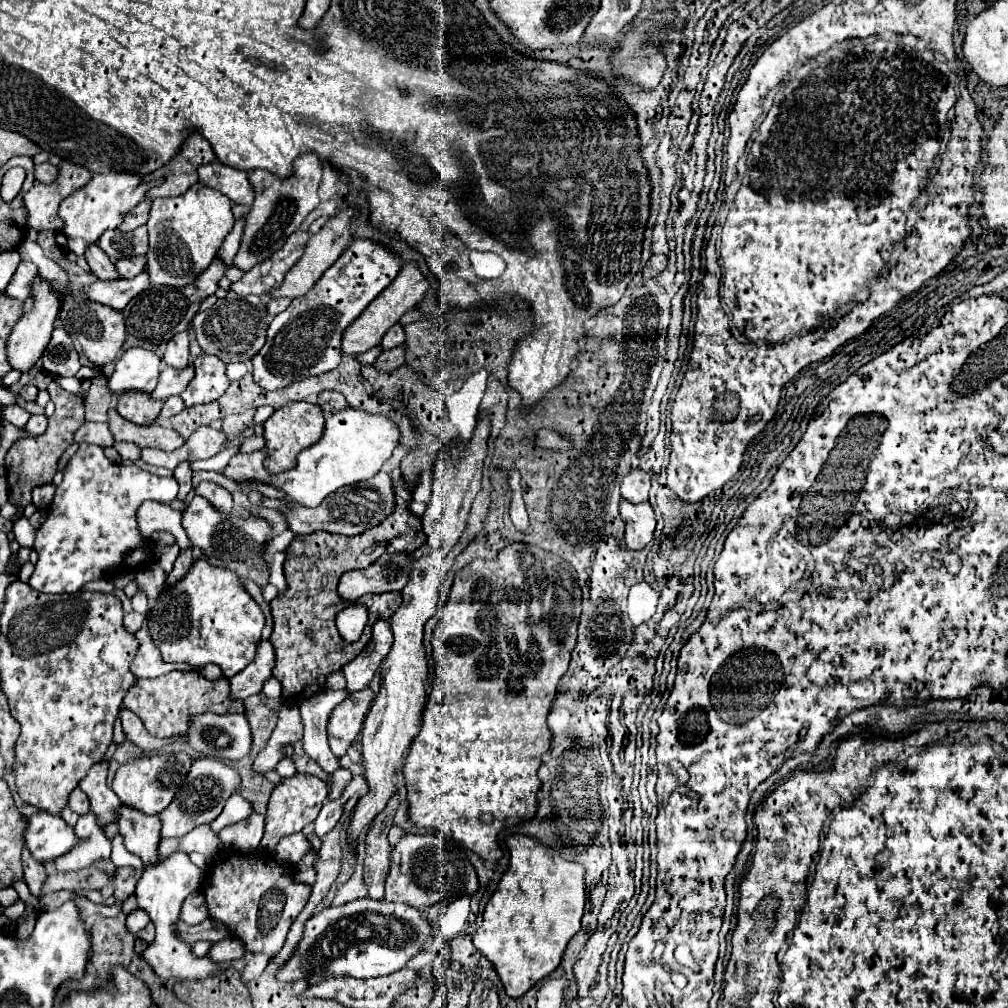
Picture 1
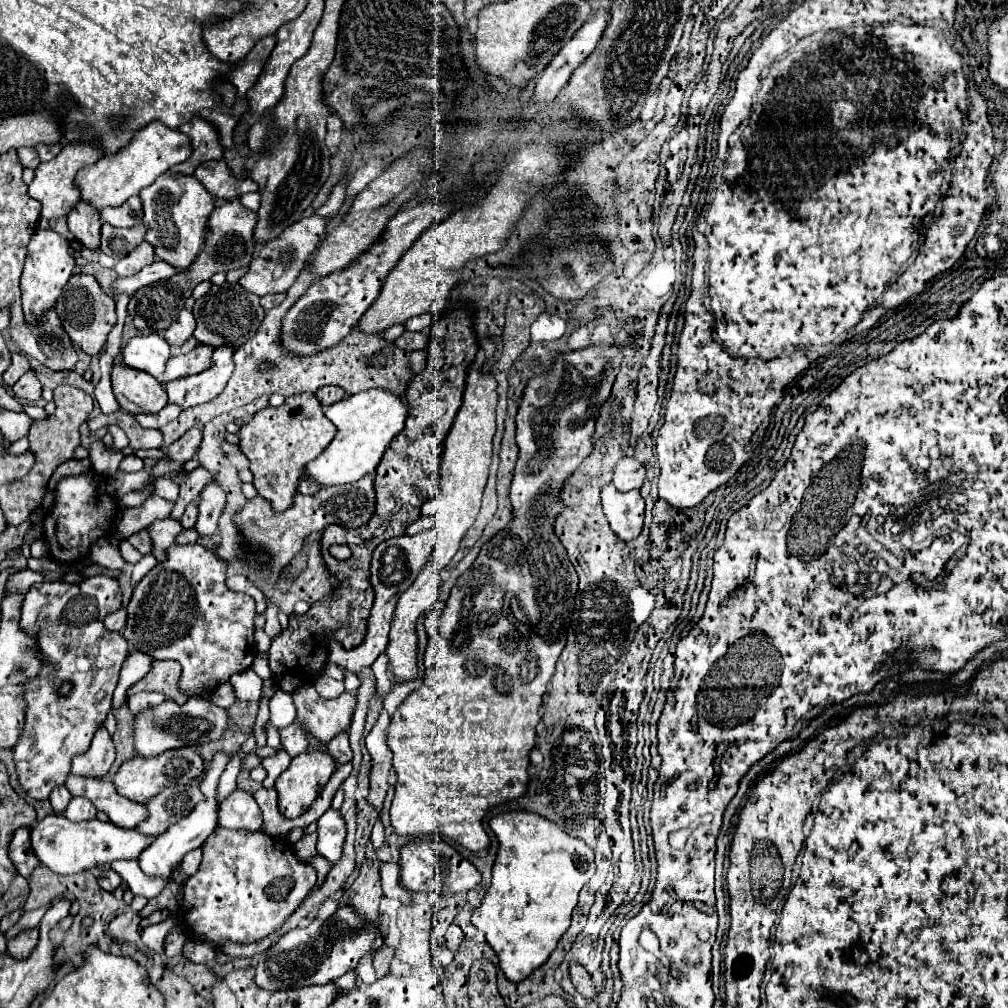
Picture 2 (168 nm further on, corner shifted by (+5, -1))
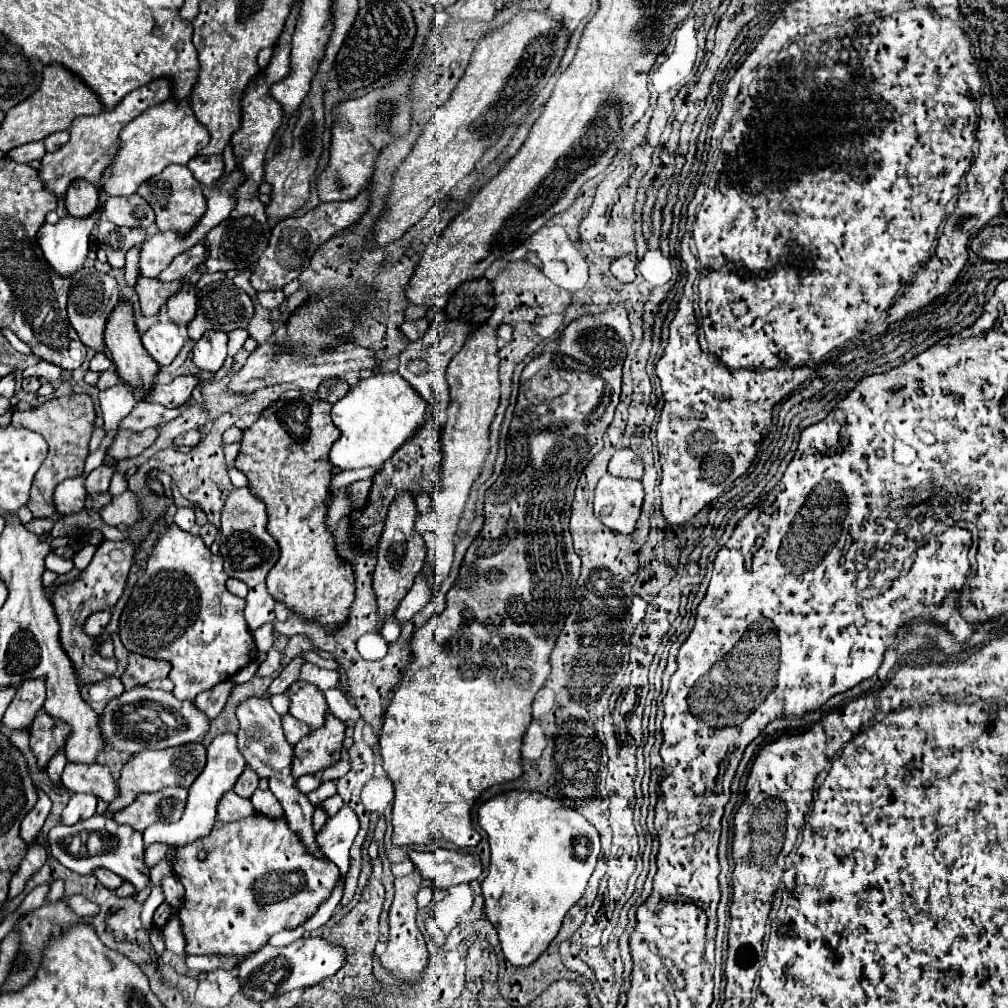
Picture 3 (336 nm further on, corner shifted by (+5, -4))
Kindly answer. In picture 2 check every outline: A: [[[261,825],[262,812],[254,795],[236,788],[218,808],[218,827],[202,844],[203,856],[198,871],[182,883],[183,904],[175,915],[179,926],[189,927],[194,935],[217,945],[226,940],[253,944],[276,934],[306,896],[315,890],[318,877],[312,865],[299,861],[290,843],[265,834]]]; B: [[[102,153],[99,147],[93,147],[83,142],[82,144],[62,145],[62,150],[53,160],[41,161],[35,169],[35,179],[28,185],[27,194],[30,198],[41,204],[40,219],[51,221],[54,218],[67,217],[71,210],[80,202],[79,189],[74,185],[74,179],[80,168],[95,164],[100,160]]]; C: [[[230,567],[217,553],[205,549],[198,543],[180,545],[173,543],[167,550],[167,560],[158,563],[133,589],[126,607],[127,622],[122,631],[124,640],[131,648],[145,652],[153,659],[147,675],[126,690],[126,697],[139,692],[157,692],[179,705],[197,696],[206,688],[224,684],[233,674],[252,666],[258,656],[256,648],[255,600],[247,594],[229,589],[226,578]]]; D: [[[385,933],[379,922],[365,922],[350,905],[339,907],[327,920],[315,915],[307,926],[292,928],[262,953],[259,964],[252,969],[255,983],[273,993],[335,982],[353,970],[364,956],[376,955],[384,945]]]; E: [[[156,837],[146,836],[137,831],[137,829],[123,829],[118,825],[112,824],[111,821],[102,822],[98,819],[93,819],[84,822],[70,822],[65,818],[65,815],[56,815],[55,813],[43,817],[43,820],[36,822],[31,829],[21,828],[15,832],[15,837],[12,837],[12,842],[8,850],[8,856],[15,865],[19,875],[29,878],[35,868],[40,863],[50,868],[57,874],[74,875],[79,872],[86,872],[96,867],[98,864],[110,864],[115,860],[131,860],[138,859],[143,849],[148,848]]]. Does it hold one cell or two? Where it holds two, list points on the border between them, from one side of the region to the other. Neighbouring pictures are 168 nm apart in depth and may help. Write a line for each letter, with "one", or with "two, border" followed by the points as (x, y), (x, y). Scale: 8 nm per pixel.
A: two, border (218, 827), (248, 832), (260, 829)
B: one
C: two, border (153, 659), (172, 659), (176, 661), (181, 666), (178, 685), (192, 696)
D: one
E: two, border (30, 829), (30, 848), (40, 862)

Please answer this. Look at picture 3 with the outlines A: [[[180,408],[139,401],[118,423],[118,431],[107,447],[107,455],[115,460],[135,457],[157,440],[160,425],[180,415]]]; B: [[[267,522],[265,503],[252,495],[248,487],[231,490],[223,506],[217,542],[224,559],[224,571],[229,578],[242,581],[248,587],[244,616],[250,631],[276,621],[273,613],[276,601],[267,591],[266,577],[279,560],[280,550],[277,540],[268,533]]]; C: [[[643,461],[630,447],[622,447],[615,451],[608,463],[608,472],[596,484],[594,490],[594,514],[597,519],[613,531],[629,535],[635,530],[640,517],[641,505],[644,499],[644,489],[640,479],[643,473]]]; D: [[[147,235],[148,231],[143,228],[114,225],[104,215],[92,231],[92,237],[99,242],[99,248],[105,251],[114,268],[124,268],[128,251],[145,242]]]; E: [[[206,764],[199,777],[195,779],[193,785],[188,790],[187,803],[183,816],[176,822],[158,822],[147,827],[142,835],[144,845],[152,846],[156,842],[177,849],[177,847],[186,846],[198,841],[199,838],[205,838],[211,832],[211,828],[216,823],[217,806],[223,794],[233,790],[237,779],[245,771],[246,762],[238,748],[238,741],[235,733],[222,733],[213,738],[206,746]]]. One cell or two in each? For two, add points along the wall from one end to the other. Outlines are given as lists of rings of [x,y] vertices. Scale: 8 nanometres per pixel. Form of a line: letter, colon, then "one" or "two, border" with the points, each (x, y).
A: two, border (157, 428), (148, 427), (137, 431), (130, 429), (118, 430)
B: one
C: two, border (608, 472), (616, 476), (637, 478), (639, 480)
D: one
E: one

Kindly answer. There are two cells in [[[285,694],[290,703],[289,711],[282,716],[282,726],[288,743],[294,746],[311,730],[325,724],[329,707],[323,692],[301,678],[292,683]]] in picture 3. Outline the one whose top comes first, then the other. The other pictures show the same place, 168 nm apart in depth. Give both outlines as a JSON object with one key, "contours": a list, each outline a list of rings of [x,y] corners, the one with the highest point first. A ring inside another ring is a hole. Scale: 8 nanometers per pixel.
{"contours":[[[[299,678],[289,686],[285,694],[290,701],[288,713],[299,719],[299,722],[305,723],[312,730],[325,724],[329,707],[323,692],[316,685]]],[[[288,712],[282,716],[282,726],[287,738],[288,743],[293,746],[299,743],[301,739],[304,739],[305,735],[308,735],[312,729],[303,722],[299,722],[299,719],[293,717]]]]}

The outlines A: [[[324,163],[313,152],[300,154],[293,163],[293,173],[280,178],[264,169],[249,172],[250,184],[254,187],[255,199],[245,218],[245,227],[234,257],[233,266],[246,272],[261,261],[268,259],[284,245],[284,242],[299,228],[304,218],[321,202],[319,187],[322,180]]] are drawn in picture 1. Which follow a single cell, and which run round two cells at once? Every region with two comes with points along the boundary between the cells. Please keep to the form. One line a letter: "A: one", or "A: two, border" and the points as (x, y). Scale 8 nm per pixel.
A: one

